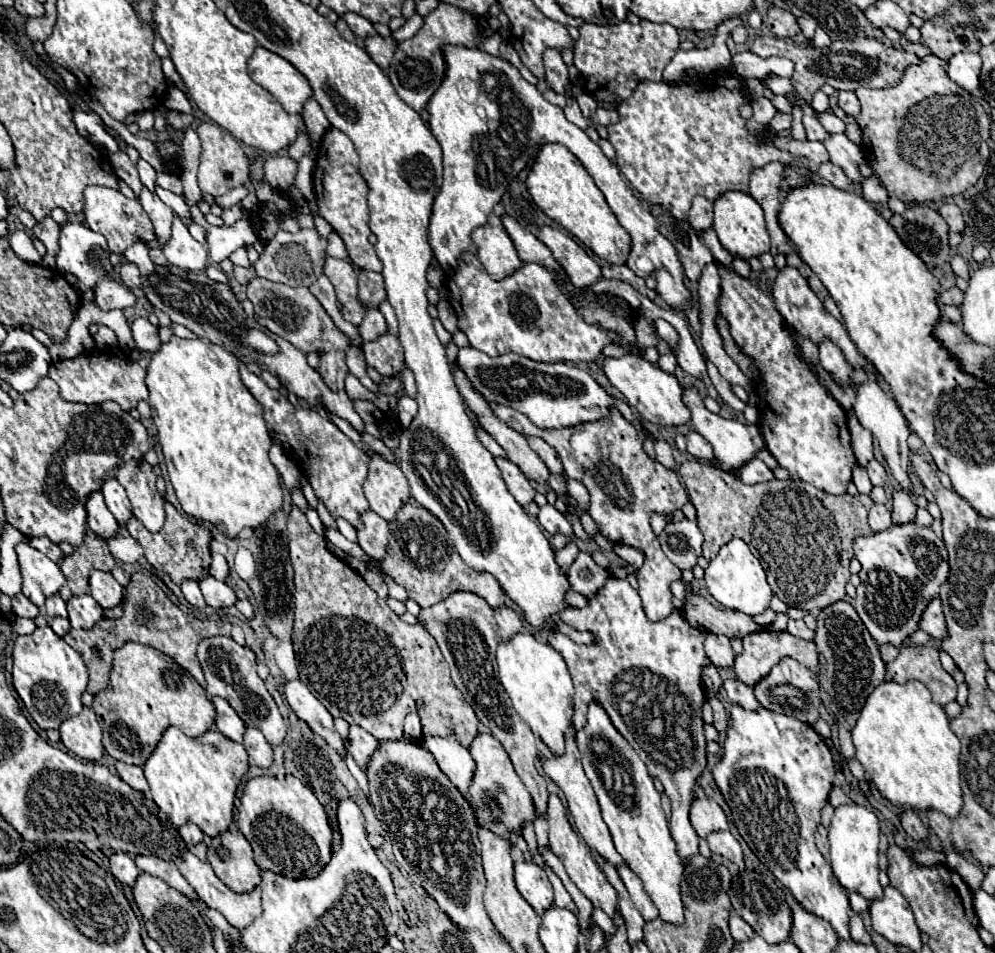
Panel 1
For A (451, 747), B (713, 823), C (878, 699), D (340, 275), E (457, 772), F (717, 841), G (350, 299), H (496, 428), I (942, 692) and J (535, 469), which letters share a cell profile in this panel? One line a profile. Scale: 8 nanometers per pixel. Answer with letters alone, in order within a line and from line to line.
A E
B
C
D G
F
H J
I

